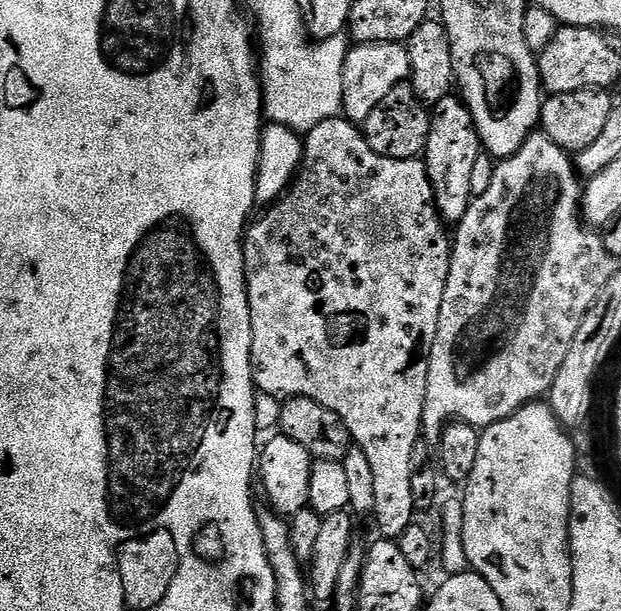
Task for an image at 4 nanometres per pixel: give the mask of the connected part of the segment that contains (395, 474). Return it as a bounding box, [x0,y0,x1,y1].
[244,118,452,541]

